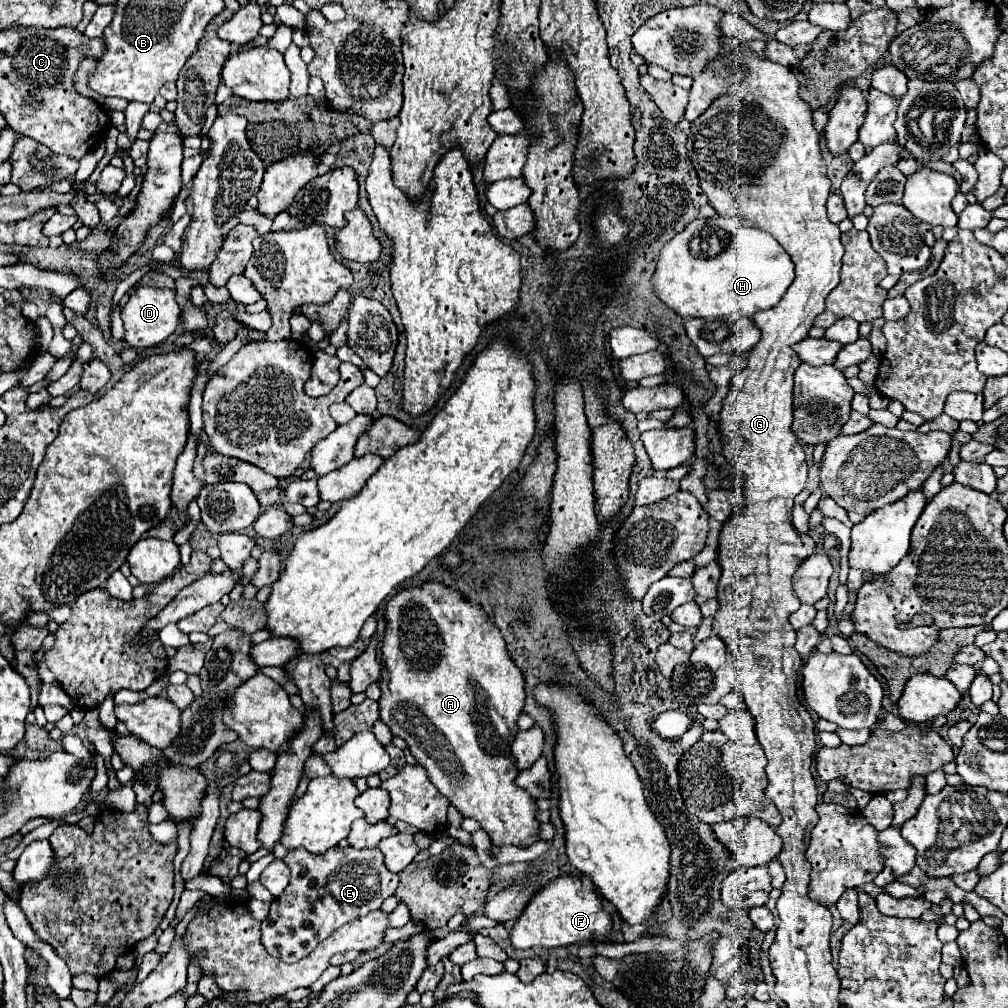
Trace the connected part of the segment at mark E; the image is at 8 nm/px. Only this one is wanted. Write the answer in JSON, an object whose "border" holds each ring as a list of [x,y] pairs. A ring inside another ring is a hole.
{"border":[[[333,847],[323,855],[313,855],[307,849],[291,849],[283,861],[291,869],[291,881],[281,897],[273,899],[267,919],[261,923],[261,941],[269,955],[285,963],[307,957],[337,927],[379,909],[399,885],[399,877],[385,867],[383,853],[377,847]]]}

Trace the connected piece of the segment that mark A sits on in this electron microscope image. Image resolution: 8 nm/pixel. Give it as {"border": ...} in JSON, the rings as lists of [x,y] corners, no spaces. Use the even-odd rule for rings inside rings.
{"border":[[[425,583],[399,591],[385,609],[387,631],[381,647],[381,721],[395,737],[407,741],[417,763],[427,771],[431,783],[449,799],[463,817],[481,823],[491,845],[531,847],[539,841],[539,819],[535,799],[515,783],[517,765],[511,743],[519,733],[517,719],[525,707],[525,681],[513,665],[499,629],[489,623],[481,607],[467,603],[455,589],[441,583]]]}

